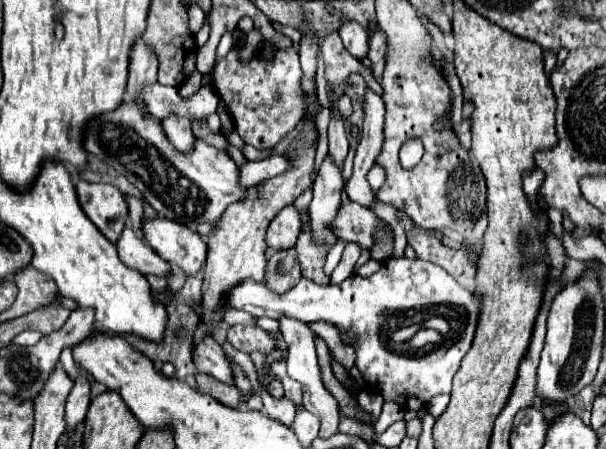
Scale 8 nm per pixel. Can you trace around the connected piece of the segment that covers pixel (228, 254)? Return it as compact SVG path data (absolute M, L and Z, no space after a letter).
M306 127L302 139L294 143L288 153L294 159L292 171L286 171L284 175L278 175L274 179L268 179L260 191L252 191L244 201L234 203L226 209L222 219L216 223L216 231L208 235L208 259L204 265L204 285L202 285L202 305L204 313L196 327L194 339L202 341L204 337L210 337L216 329L216 325L222 321L226 307L222 305L226 299L226 293L234 289L238 283L246 279L264 281L264 265L266 265L266 241L264 231L268 223L278 215L280 209L294 203L294 199L312 185L312 169L314 169L314 127Z

